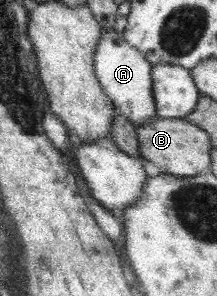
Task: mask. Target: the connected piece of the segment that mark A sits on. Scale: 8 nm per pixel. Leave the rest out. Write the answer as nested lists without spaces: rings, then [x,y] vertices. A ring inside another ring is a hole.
[[[113,27],[103,28],[103,38],[99,40],[95,54],[95,71],[103,89],[115,103],[115,108],[127,116],[136,128],[146,125],[157,115],[153,70],[154,65],[147,55],[132,46],[123,32],[116,32]]]

